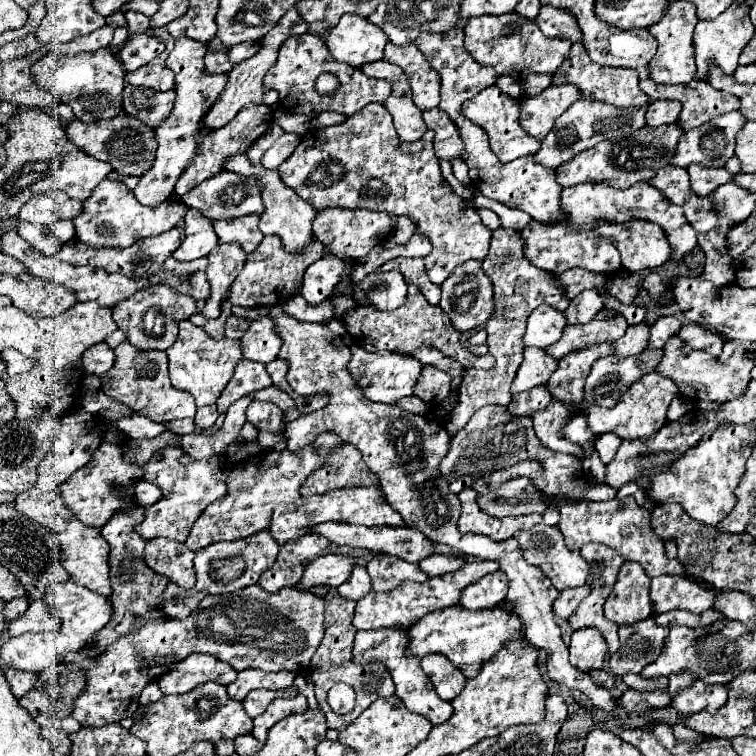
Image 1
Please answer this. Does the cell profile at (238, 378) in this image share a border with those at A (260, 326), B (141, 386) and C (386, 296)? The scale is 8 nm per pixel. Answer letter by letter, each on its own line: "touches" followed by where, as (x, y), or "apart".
A: touches (252, 360)
B: apart
C: apart

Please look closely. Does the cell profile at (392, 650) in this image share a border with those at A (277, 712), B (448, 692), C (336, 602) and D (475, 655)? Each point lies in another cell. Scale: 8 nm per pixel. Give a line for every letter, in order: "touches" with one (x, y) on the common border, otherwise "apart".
A: apart
B: touches (432, 683)
C: touches (372, 661)
D: touches (407, 647)

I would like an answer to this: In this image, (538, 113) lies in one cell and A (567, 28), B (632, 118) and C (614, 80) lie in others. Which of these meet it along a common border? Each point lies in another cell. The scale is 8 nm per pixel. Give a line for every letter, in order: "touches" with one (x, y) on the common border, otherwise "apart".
A: apart
B: touches (559, 116)
C: touches (570, 85)

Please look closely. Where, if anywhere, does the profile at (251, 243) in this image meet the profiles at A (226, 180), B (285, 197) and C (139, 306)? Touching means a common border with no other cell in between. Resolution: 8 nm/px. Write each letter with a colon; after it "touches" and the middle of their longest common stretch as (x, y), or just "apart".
A: touches (236, 218)
B: touches (259, 227)
C: apart

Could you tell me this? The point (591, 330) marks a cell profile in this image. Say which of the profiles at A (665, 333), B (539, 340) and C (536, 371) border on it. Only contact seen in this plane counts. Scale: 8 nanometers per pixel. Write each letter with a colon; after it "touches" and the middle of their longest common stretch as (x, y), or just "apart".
A: apart
B: touches (559, 338)
C: touches (550, 355)

